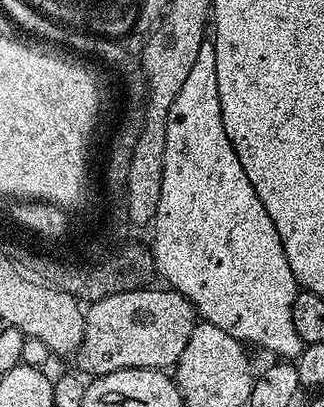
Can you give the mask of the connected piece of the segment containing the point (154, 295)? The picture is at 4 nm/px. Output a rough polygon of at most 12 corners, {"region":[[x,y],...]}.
{"region":[[167,286],[87,305],[74,356],[95,378],[168,370],[198,317]]}

